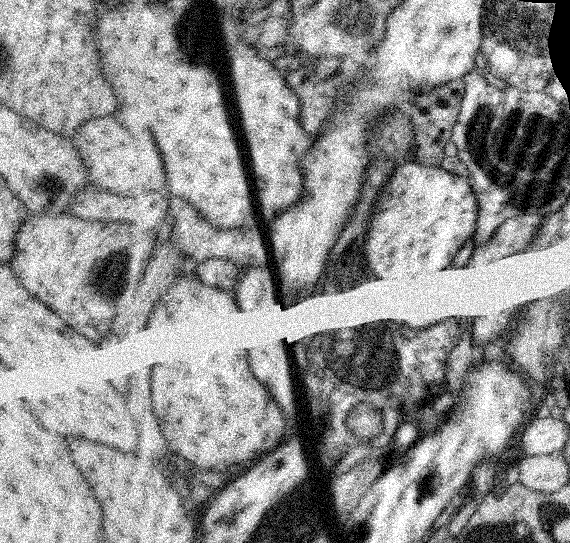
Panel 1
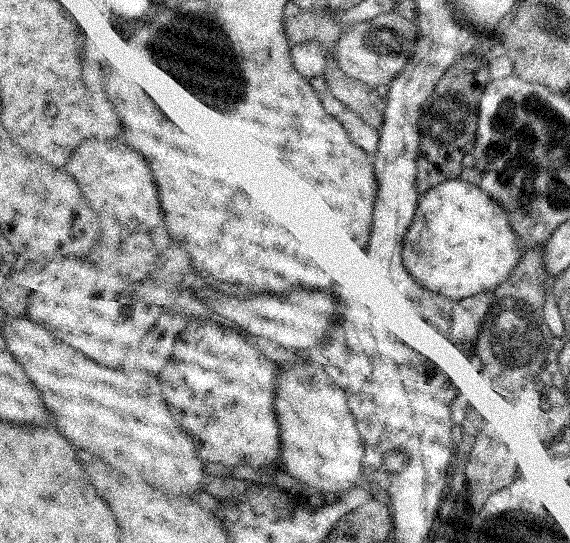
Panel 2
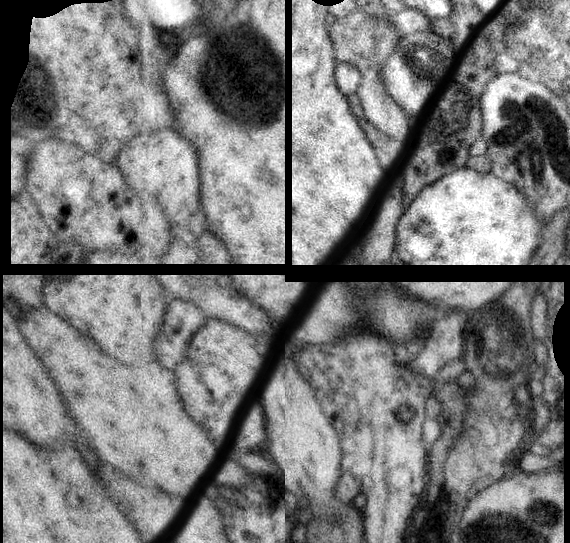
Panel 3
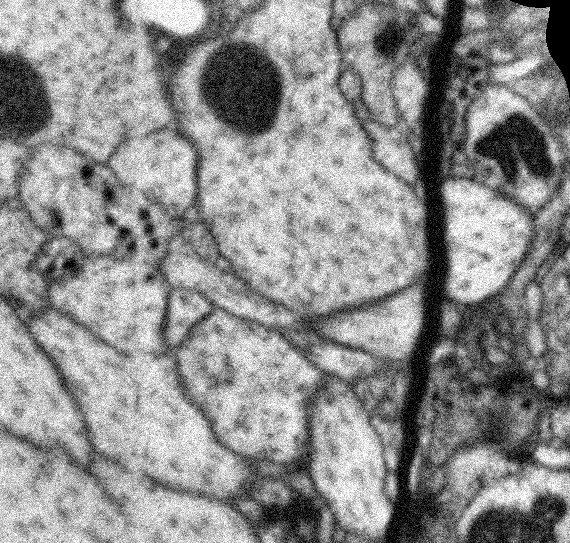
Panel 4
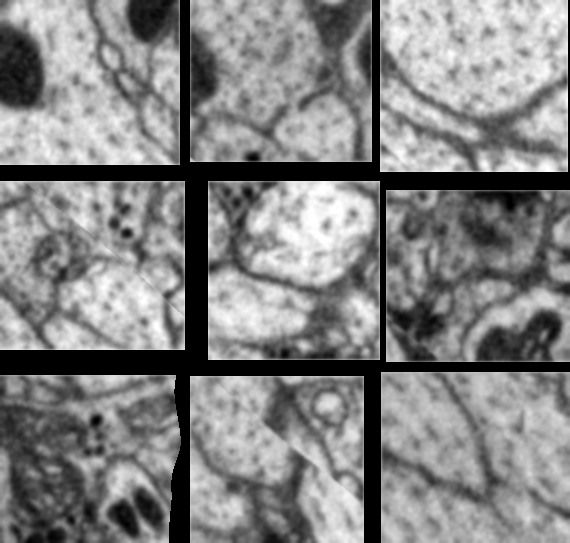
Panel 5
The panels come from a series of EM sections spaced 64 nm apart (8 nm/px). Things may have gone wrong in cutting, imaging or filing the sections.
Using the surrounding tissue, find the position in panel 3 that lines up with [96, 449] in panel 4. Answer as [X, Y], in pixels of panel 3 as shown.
[110, 465]

